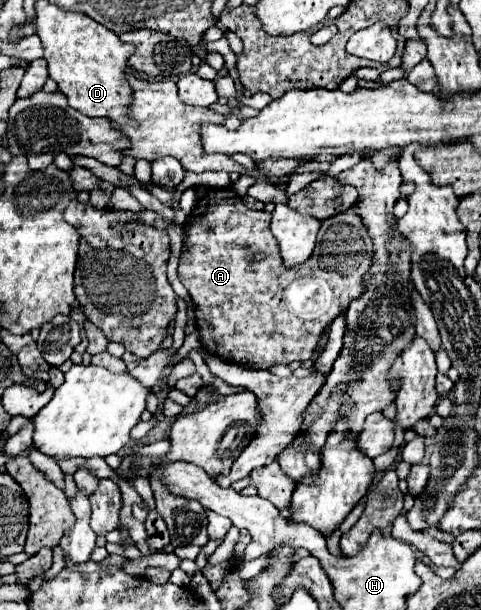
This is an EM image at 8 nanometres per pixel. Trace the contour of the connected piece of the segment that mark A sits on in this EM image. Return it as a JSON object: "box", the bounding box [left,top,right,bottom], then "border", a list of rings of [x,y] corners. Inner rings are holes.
{"box":[178,189,374,369],"border":[[[212,189],[204,199],[198,199],[186,221],[186,251],[180,257],[178,277],[196,305],[196,325],[200,329],[202,347],[230,363],[248,363],[254,369],[310,359],[324,329],[338,315],[346,313],[348,305],[364,293],[364,281],[374,259],[374,241],[356,211],[358,203],[336,217],[320,221],[316,249],[310,259],[286,267],[278,241],[270,231],[270,215],[266,211],[248,209],[240,195],[230,189]],[[200,205],[208,205],[204,219],[200,219]]]}

